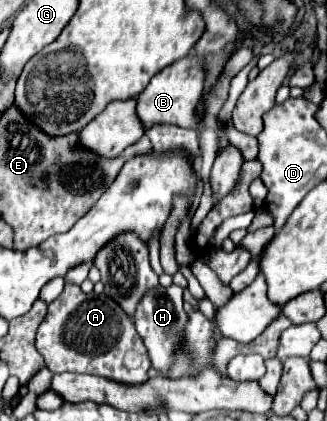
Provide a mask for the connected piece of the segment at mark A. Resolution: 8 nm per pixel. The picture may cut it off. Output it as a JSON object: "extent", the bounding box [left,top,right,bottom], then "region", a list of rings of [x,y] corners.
{"extent":[35,282,151,386],"region":[[[67,282],[59,298],[49,304],[47,316],[37,330],[35,346],[53,374],[93,374],[131,386],[149,380],[147,372],[151,368],[151,360],[133,320],[109,296],[95,292],[85,294],[77,284]]]}

